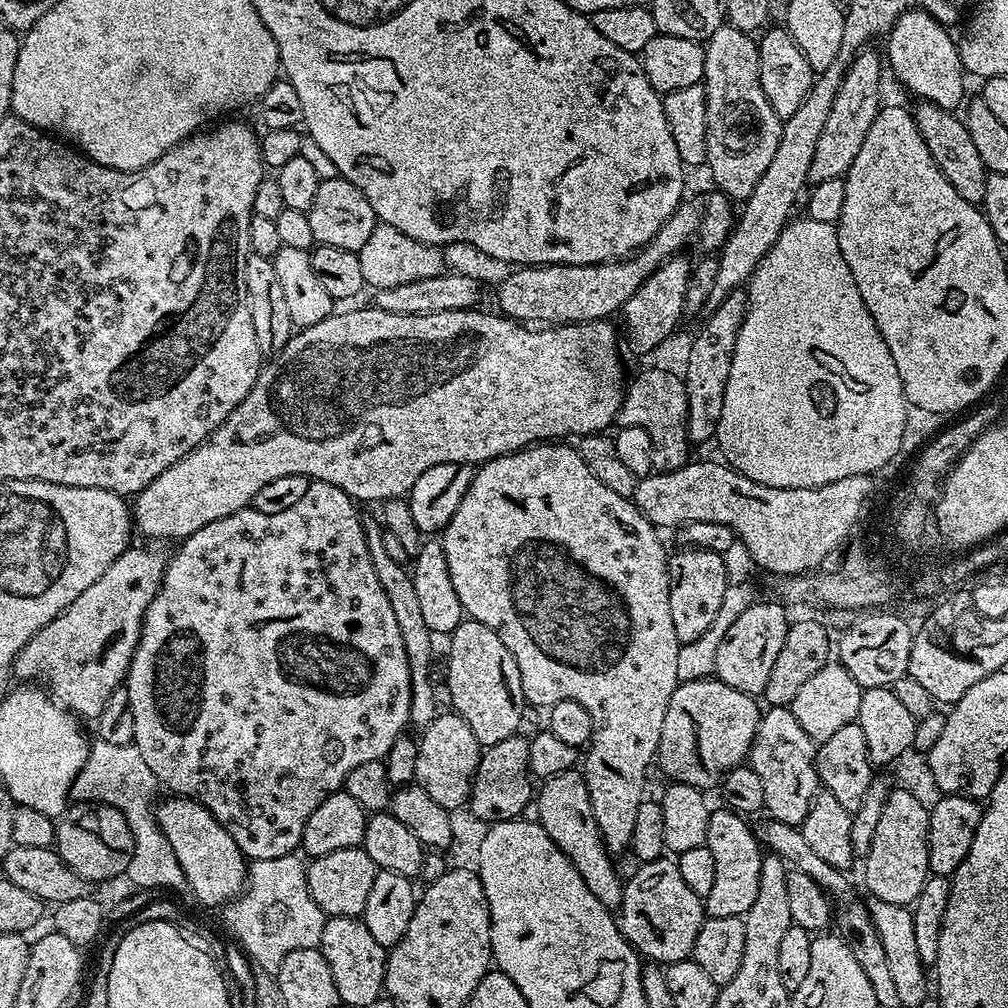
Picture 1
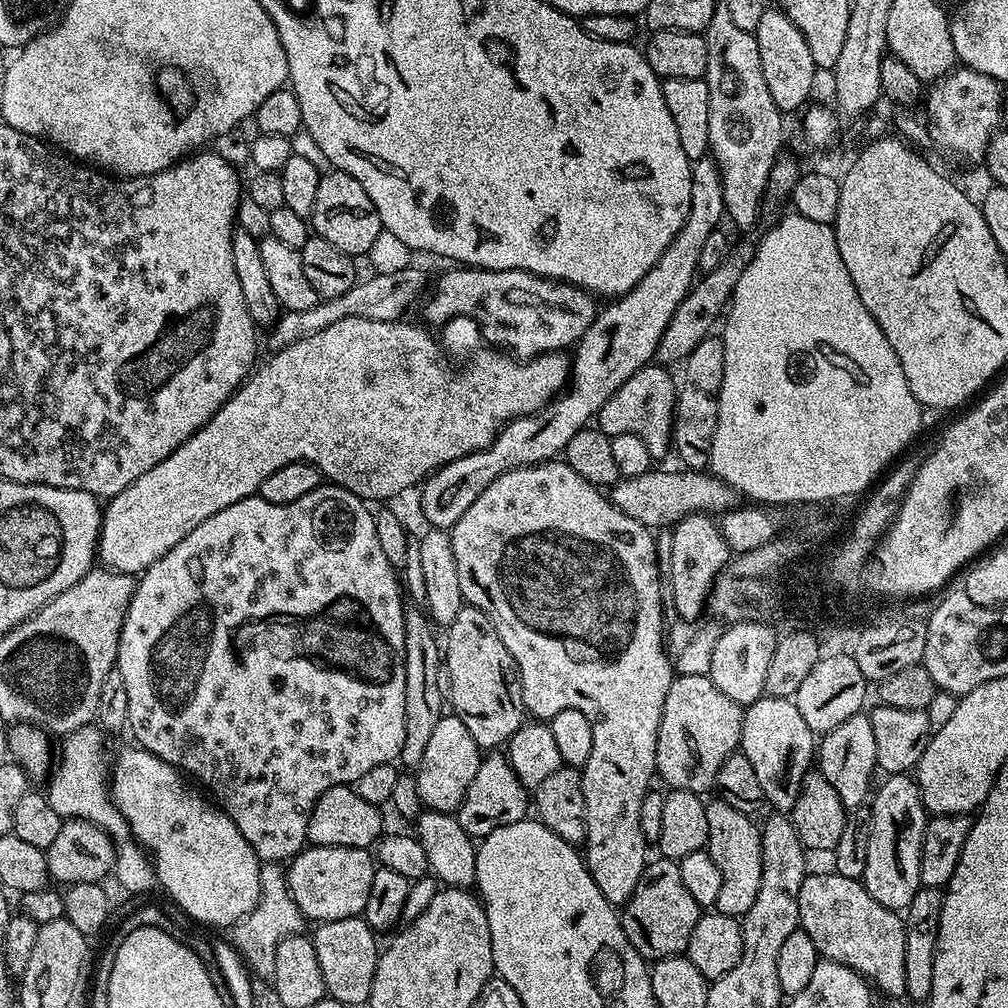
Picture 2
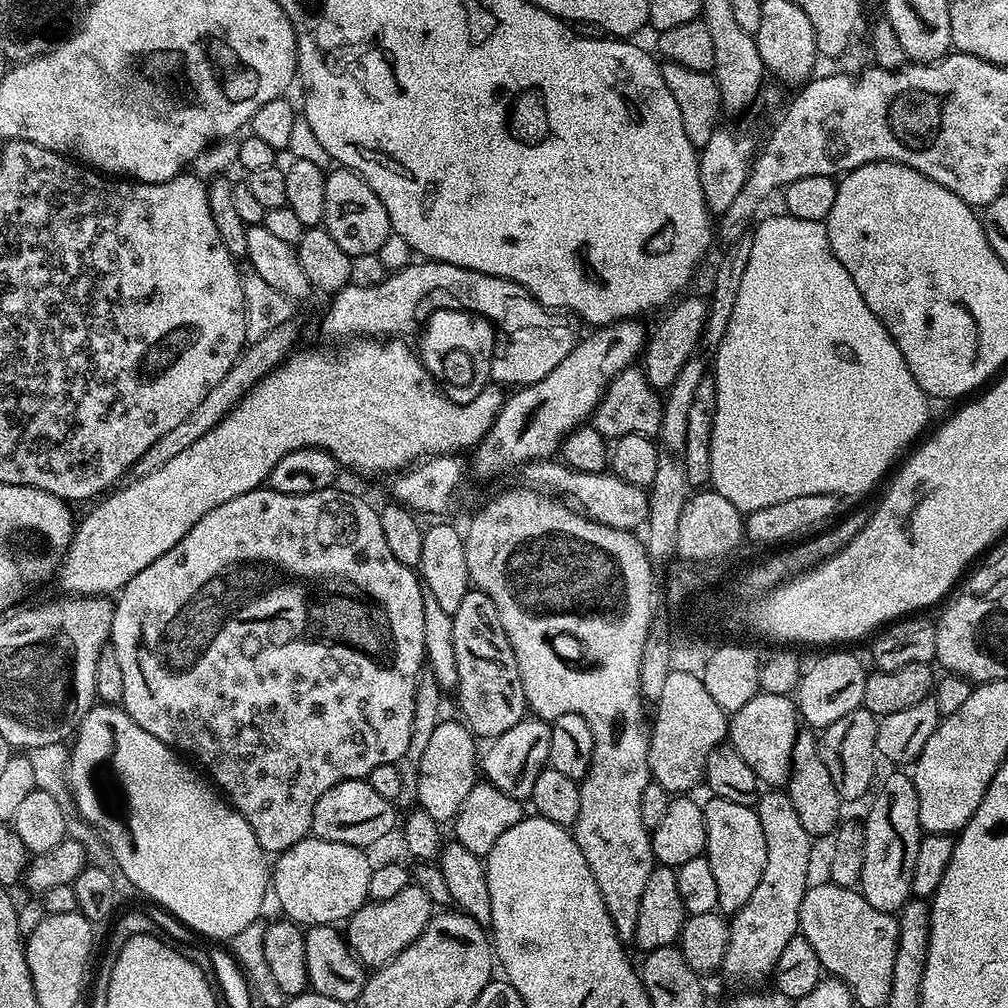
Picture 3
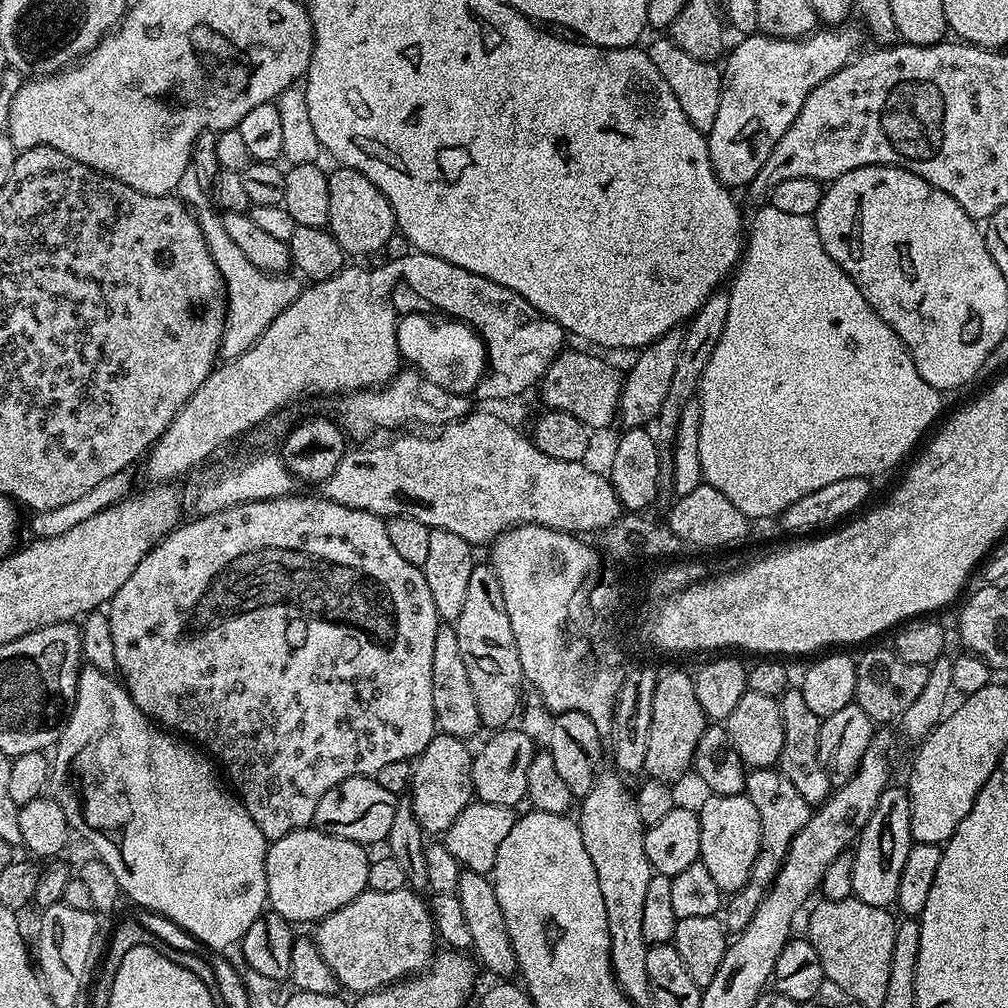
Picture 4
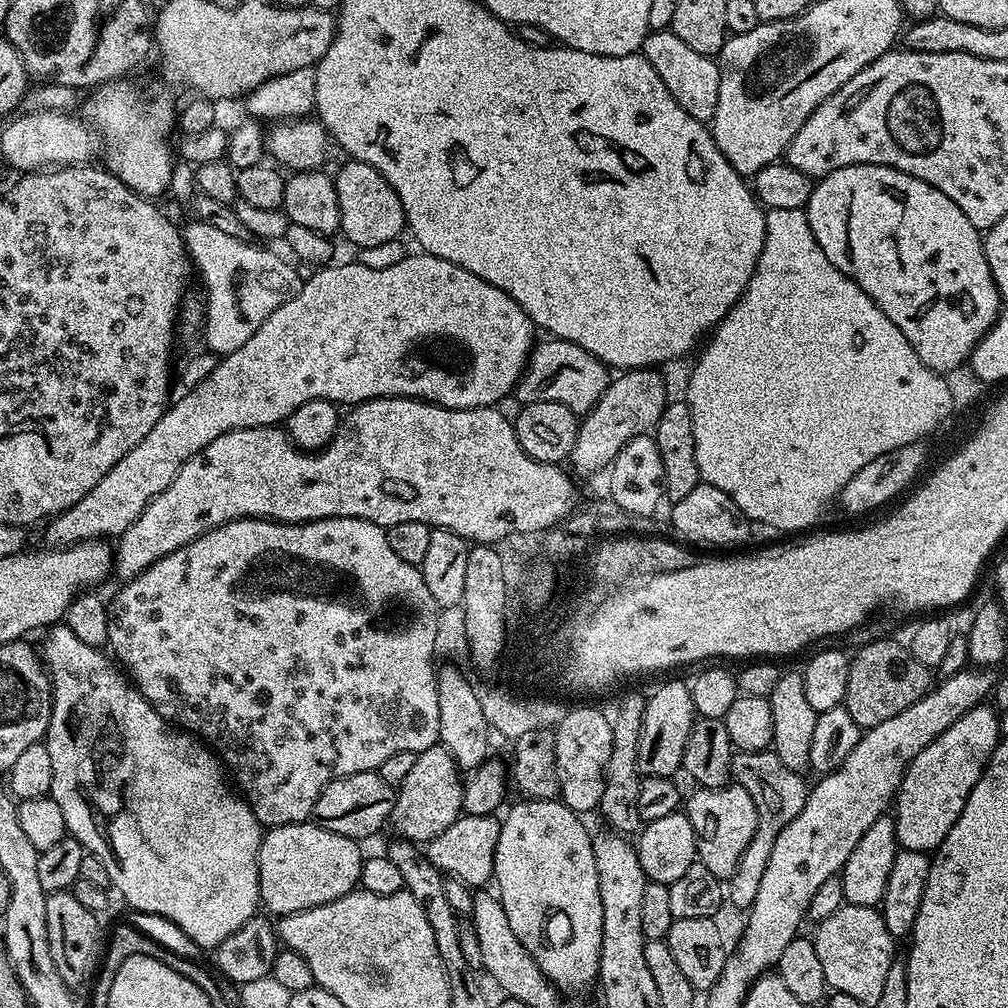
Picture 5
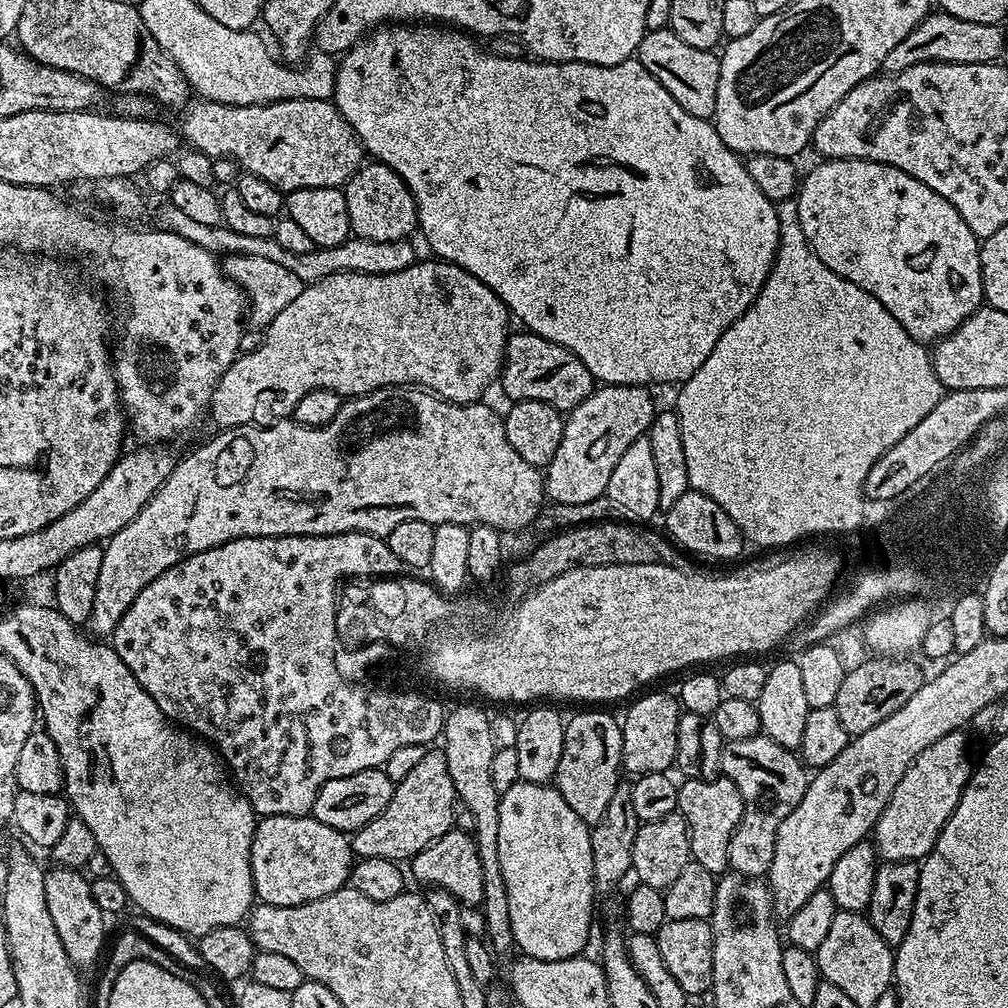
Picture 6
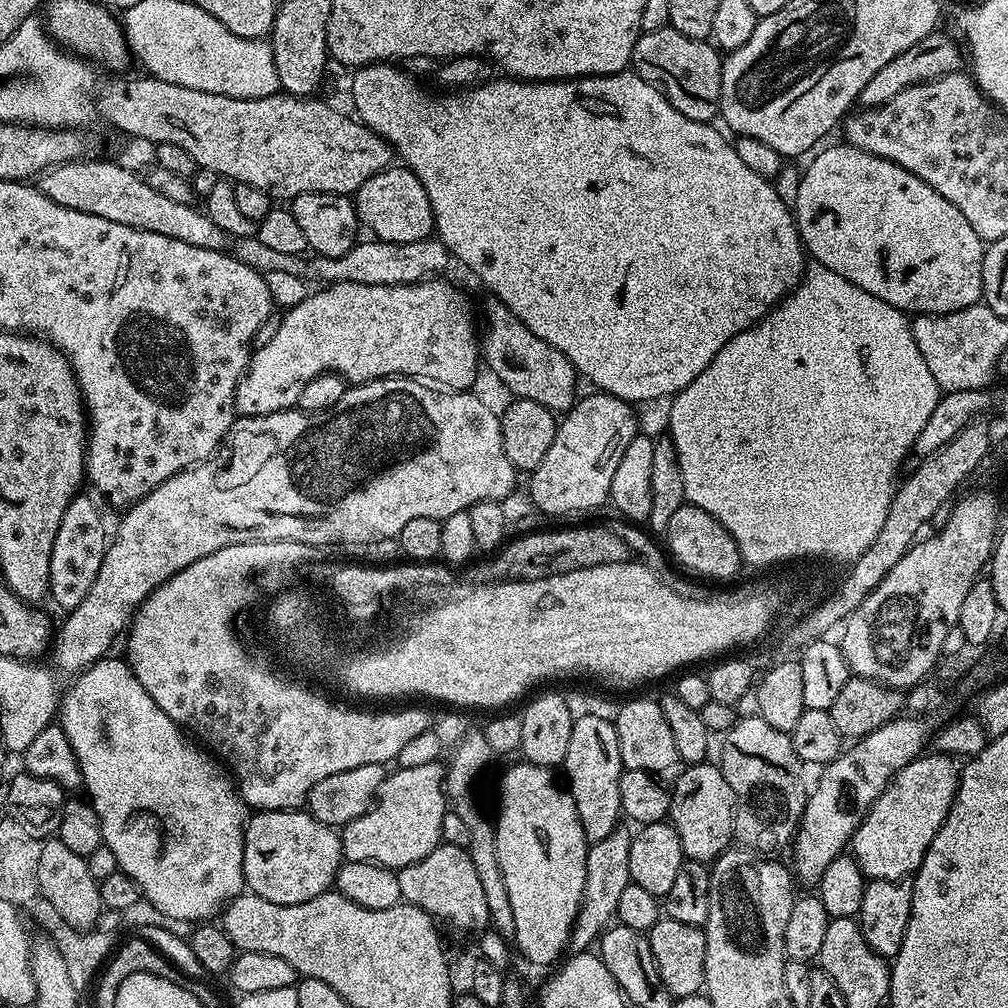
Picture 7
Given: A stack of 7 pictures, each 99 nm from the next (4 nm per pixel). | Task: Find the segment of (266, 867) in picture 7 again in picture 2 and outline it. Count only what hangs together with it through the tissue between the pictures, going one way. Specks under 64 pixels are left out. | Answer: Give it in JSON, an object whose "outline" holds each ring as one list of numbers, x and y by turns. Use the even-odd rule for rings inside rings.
{"outline":[[308,846,296,853,292,857,286,868,288,878,288,889,294,898,294,902,298,906,298,910,308,922,323,922,325,920,337,920,338,918,354,918,361,915,366,906,366,898,370,898,370,882,374,882,374,874,376,873,378,864,374,859,373,853,366,848,347,848,346,846]]}

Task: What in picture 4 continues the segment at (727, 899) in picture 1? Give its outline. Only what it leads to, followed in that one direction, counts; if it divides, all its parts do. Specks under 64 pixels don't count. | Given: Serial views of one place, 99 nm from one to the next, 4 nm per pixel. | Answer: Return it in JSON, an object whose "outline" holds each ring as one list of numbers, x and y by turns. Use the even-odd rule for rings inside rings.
{"outline":[[744,793,738,794,726,794,725,796,709,795,708,801,705,802,701,808,698,808,698,815,700,818,700,858,699,863,706,866,706,870,714,877,714,882,720,887,721,893,731,894,737,892,742,886,746,886,746,882,750,878,750,870,754,866,754,858,758,856,758,850,760,849,760,839,762,838,762,822,758,818,758,809,755,808,754,802,750,802,750,798]]}

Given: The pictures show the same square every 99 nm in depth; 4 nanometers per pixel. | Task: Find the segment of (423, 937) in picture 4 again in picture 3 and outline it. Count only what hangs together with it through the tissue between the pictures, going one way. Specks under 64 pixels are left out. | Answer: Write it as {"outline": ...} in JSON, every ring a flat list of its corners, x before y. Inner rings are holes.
{"outline":[[410,882,394,898,373,900,361,906,346,921,346,943,353,956,365,969,375,970,389,964,406,946,410,946,426,930,434,915,434,905,430,894,422,890,419,884]]}

